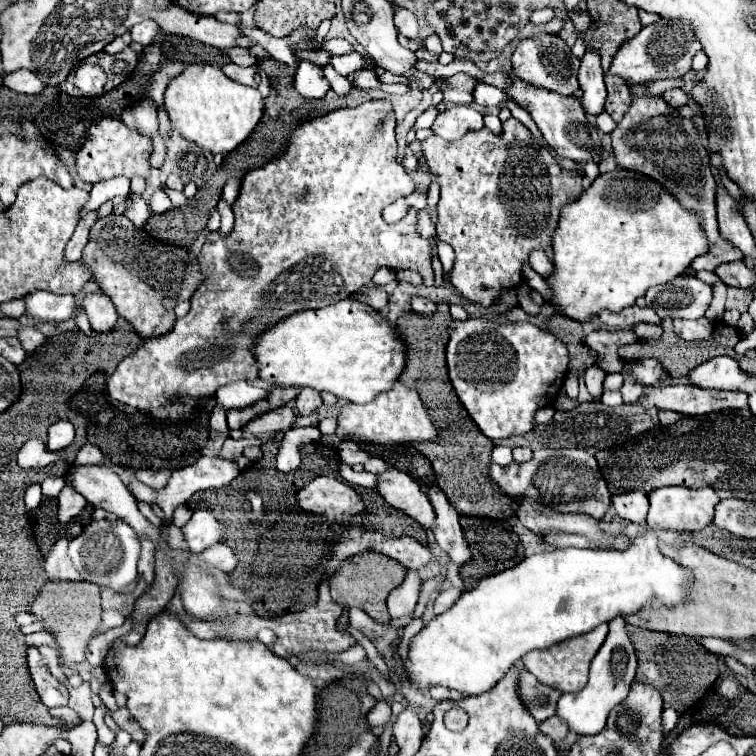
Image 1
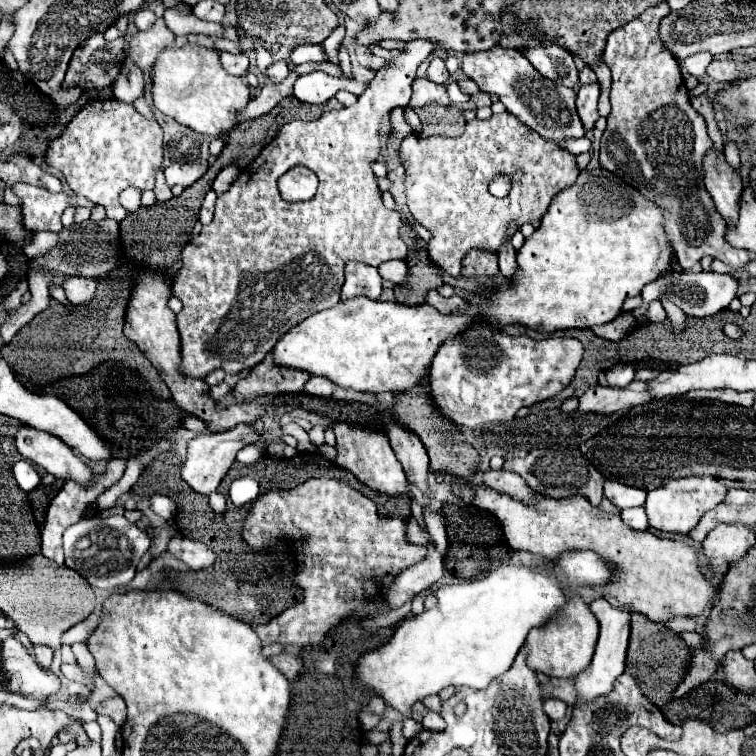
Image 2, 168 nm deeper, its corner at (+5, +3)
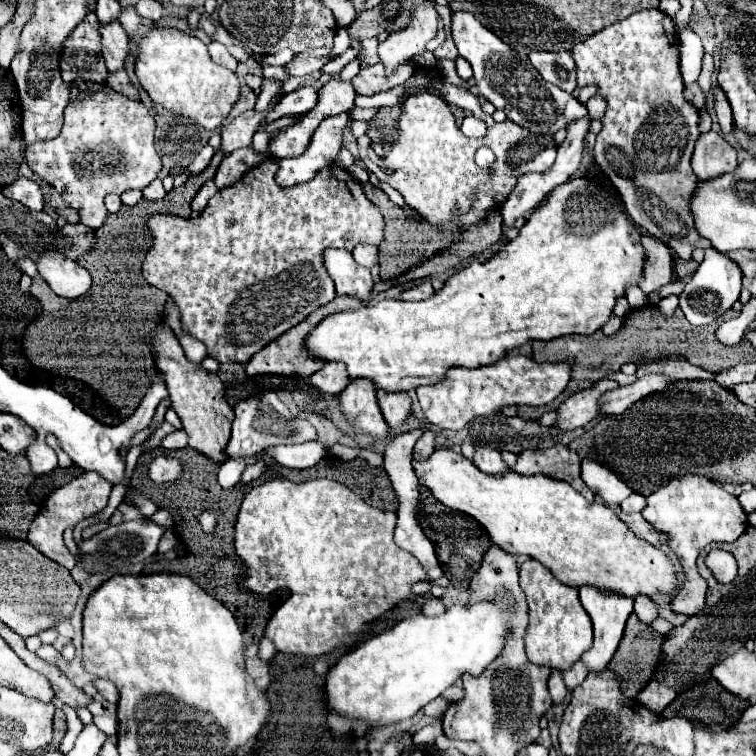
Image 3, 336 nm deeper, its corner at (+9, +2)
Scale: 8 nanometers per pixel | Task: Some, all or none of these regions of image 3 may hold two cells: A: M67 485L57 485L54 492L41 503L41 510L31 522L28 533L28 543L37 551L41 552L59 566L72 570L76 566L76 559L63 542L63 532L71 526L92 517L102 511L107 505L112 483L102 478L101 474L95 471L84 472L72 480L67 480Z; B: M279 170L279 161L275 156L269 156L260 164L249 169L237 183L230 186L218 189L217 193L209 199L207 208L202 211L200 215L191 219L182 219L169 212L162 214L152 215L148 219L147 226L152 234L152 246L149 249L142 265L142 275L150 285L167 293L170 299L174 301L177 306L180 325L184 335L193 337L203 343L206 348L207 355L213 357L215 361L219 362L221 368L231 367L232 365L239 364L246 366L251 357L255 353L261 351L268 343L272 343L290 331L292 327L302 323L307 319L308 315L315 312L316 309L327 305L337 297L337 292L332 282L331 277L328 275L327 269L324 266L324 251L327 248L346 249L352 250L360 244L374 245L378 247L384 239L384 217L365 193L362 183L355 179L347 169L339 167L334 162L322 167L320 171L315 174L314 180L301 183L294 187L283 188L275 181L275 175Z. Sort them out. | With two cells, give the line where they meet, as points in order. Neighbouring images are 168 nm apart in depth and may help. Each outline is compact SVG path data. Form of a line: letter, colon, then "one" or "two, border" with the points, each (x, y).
A: one
B: one

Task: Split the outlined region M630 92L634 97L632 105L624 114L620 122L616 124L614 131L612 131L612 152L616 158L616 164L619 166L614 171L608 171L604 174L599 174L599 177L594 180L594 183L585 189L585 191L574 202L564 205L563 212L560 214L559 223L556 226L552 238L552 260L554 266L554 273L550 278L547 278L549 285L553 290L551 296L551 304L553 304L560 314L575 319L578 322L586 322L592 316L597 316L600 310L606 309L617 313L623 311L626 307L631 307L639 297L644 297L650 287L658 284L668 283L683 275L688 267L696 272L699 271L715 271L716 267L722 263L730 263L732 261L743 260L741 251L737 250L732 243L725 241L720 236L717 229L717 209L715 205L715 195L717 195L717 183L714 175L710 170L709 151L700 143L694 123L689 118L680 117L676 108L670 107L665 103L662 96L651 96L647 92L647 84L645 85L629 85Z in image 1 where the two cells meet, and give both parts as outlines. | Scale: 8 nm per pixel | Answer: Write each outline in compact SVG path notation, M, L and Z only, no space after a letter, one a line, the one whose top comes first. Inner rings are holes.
M629 85L634 97L632 105L612 131L612 152L619 168L636 171L661 182L682 205L700 213L703 229L708 238L707 255L697 257L690 267L696 272L715 271L722 263L743 260L741 251L725 241L717 229L717 209L715 195L717 183L710 170L709 151L700 143L694 123L689 118L680 117L676 108L665 103L662 96L651 96L645 85Z
M617 168L614 171L608 171L604 174L599 174L599 177L594 180L594 183L585 189L585 191L574 202L564 205L563 212L560 214L559 223L556 226L552 238L552 260L554 273L550 278L547 278L549 285L553 290L551 296L551 304L553 304L560 314L575 319L578 322L586 322L592 316L597 316L600 310L606 309L617 313L623 311L626 307L631 307L639 297L644 297L650 287L658 284L668 283L683 275L684 271L690 267L692 261L697 257L707 255L709 250L708 238L703 229L702 217L700 213L694 212L682 205L679 199L676 199L673 193L670 193L666 187L661 185L661 182L655 181L643 173L637 173L628 169Z

